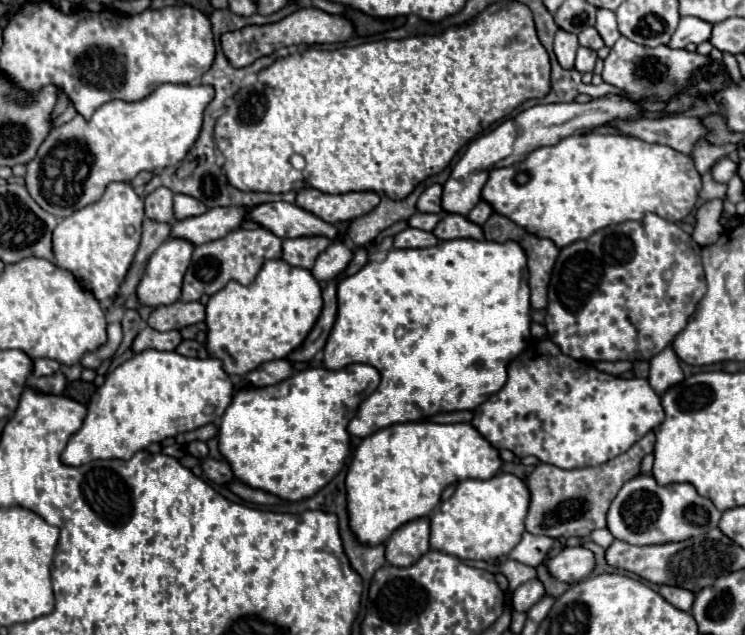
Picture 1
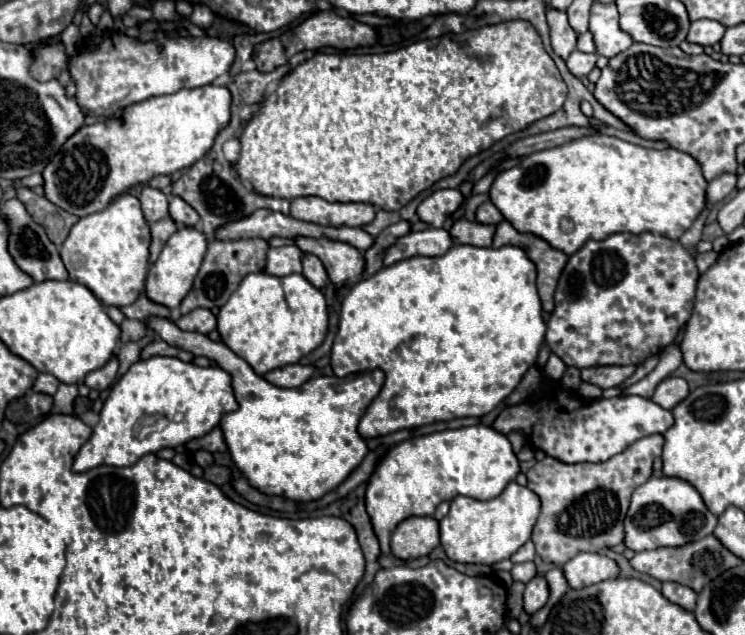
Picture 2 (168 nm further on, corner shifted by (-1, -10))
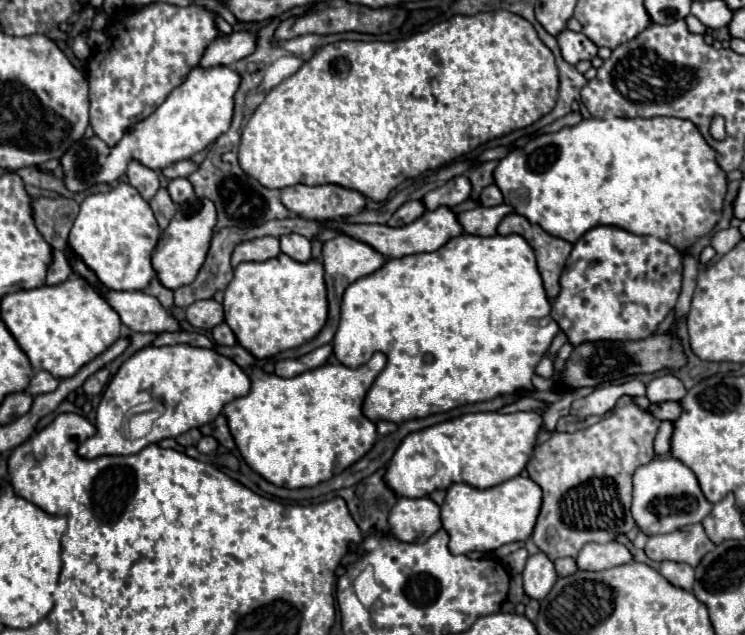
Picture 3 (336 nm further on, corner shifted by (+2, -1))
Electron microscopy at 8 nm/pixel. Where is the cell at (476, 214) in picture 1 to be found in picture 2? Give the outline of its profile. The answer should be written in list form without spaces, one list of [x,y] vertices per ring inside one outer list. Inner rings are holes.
[[[485,202],[485,204],[481,204],[477,208],[477,222],[479,224],[491,224],[491,226],[495,226],[501,220],[503,220],[503,214],[491,202]]]

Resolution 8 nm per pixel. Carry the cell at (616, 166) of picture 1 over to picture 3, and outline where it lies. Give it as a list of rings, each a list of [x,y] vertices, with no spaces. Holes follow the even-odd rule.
[[[610,117],[610,119],[584,119],[578,125],[572,127],[564,127],[556,133],[548,133],[548,135],[540,135],[532,141],[528,141],[522,149],[512,151],[510,155],[506,155],[496,171],[494,171],[494,181],[500,187],[502,195],[504,195],[504,203],[508,203],[510,207],[514,207],[516,213],[524,215],[530,223],[536,223],[540,227],[544,227],[544,231],[548,231],[554,237],[560,237],[564,241],[576,243],[586,231],[598,227],[598,225],[612,225],[612,227],[620,227],[628,233],[634,235],[654,235],[666,243],[670,243],[678,253],[686,253],[698,239],[702,239],[704,235],[708,235],[714,225],[720,221],[722,217],[722,207],[724,207],[724,197],[726,197],[726,189],[728,189],[728,179],[726,173],[722,171],[722,167],[716,163],[716,151],[706,143],[706,139],[700,135],[698,127],[688,121],[688,119],[678,119],[678,117],[650,117],[650,119],[642,119],[642,117],[634,117],[634,119],[626,119],[626,117]]]

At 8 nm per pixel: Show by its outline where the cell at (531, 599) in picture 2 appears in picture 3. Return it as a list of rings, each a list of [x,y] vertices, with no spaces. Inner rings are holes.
[[[538,551],[536,555],[528,557],[526,567],[522,571],[522,579],[524,579],[524,591],[528,597],[544,599],[544,595],[548,595],[548,591],[554,587],[558,575],[548,555]]]

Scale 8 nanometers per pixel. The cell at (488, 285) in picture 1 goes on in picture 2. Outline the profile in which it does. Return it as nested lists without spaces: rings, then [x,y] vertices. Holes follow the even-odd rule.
[[[453,246],[443,256],[437,256],[437,258],[417,256],[417,258],[401,260],[401,262],[381,268],[375,276],[357,282],[341,302],[339,328],[337,328],[337,334],[333,340],[333,348],[331,348],[331,368],[335,372],[335,376],[339,376],[339,378],[345,378],[347,374],[369,370],[369,368],[371,370],[379,368],[385,372],[385,384],[383,384],[379,396],[371,402],[369,412],[365,412],[365,416],[359,422],[359,428],[357,428],[359,436],[365,440],[371,440],[371,438],[393,434],[403,428],[419,428],[419,426],[425,426],[431,422],[453,420],[453,418],[463,418],[463,416],[483,416],[483,414],[489,414],[491,410],[495,410],[515,390],[515,386],[519,384],[523,374],[535,364],[539,346],[543,344],[545,322],[541,316],[541,300],[537,296],[535,276],[537,276],[535,266],[531,264],[531,260],[527,258],[527,254],[521,248],[503,246],[503,248],[495,250],[495,248],[475,248],[475,246]]]

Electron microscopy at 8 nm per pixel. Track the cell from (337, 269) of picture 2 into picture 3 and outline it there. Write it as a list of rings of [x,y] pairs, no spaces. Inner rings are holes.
[[[338,235],[330,241],[324,243],[322,247],[322,259],[324,259],[324,269],[326,269],[326,287],[328,287],[328,305],[330,305],[330,313],[328,313],[328,323],[326,327],[320,331],[320,335],[312,341],[314,347],[320,347],[324,343],[330,343],[334,339],[336,327],[338,327],[338,313],[340,313],[340,303],[342,303],[342,295],[344,289],[354,283],[360,277],[366,277],[374,271],[378,271],[384,263],[386,257],[382,253],[378,253],[374,247],[370,247],[368,243],[362,243],[350,235]]]

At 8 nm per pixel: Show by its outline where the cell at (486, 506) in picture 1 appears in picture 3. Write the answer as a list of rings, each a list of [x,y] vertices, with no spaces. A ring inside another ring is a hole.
[[[512,477],[490,489],[476,489],[466,483],[448,487],[442,503],[442,525],[450,535],[454,555],[470,551],[494,551],[506,543],[526,541],[532,535],[542,507],[542,489],[530,477]]]

